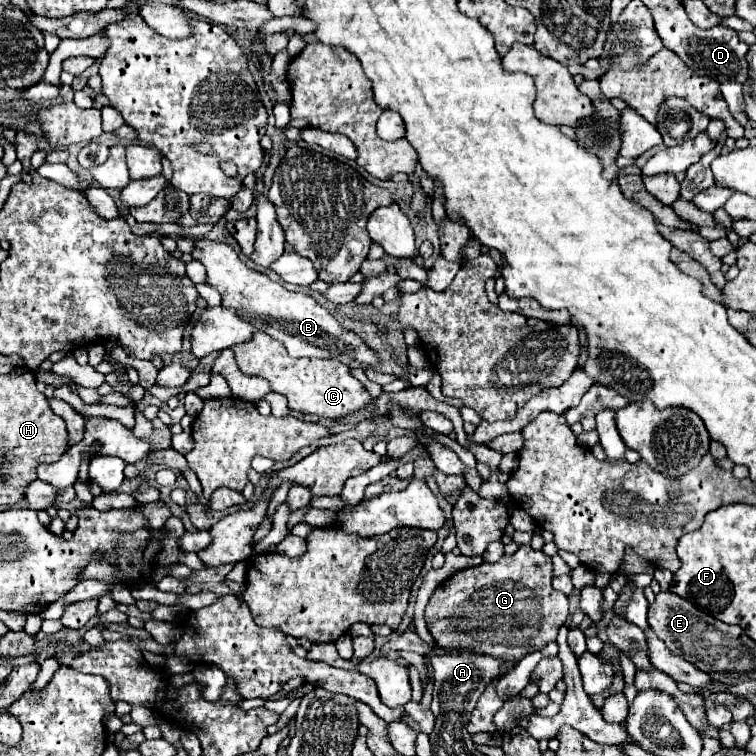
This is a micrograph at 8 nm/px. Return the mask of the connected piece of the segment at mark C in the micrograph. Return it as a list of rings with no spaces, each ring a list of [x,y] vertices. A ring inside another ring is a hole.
[[[256,329],[256,335],[252,335],[252,341],[240,343],[232,347],[236,363],[242,373],[246,375],[258,375],[266,379],[272,387],[272,391],[282,393],[288,397],[288,407],[292,411],[300,411],[306,415],[318,415],[326,419],[340,419],[346,415],[360,413],[372,405],[372,395],[366,391],[366,387],[350,375],[348,365],[344,365],[338,359],[294,359],[286,353],[284,345],[272,337],[268,337],[264,331]]]

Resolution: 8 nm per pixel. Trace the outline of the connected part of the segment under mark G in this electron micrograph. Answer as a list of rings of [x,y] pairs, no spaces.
[[[520,545],[514,555],[504,555],[496,563],[480,563],[470,569],[456,571],[432,595],[426,607],[426,623],[434,641],[444,649],[470,649],[482,655],[496,655],[508,663],[520,661],[524,655],[544,649],[556,639],[558,629],[568,619],[568,597],[552,587],[552,559],[544,551]]]

